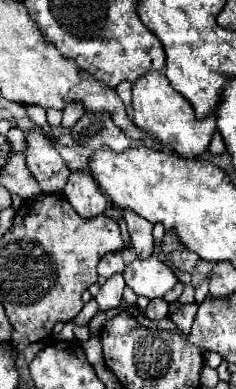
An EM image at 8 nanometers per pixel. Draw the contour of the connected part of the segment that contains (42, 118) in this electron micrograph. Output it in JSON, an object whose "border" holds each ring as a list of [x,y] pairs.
{"border":[[[25,105],[25,108],[31,120],[42,127],[48,136],[52,137],[53,133],[46,119],[46,110],[37,105]]]}

